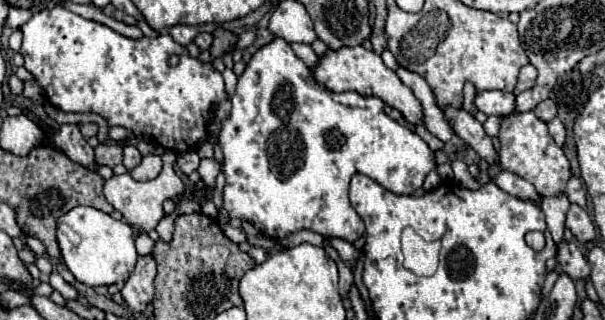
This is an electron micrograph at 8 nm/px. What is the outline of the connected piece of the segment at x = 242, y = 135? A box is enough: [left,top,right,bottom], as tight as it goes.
[219,39,435,239]

